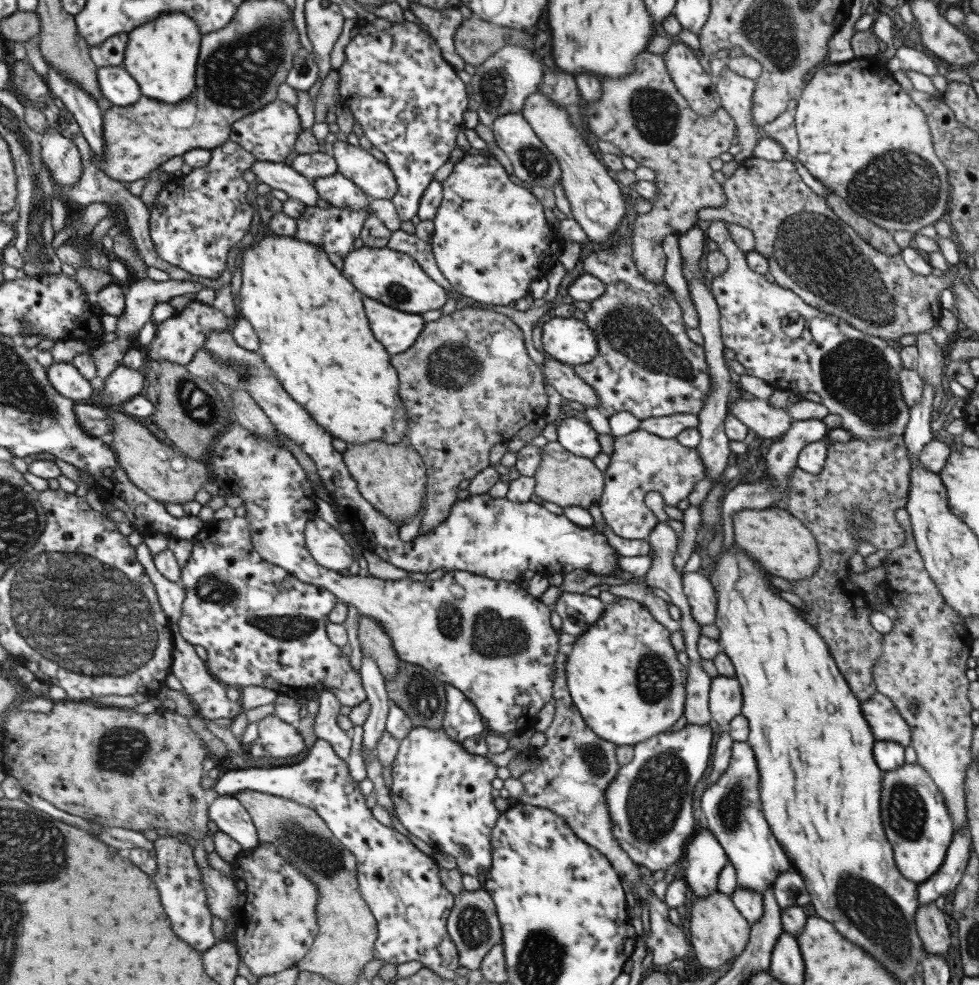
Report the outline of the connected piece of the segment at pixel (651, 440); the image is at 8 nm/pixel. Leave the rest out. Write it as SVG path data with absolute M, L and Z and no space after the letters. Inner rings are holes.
M634 429L623 436L613 436L613 450L610 454L607 468L602 472L603 488L597 504L602 518L617 536L627 540L645 539L650 530L658 523L651 510L643 503L643 496L647 492L658 492L664 506L673 506L683 500L693 490L693 485L705 477L705 467L701 462L700 455L694 448L681 446L675 438L663 439L642 429Z

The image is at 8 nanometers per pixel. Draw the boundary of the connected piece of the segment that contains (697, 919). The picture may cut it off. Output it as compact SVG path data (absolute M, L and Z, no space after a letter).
M716 890L691 901L689 908L689 943L695 960L705 968L723 969L744 949L748 941L750 924L737 912L730 897Z

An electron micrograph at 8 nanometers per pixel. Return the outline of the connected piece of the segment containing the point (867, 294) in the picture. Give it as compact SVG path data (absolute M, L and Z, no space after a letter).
M751 156L741 162L738 162L737 169L729 178L725 179L722 186L723 194L725 195L725 202L723 206L717 208L701 208L697 210L696 219L702 221L723 220L727 223L735 223L741 225L743 228L747 228L754 237L755 248L761 256L766 258L768 262L767 276L777 286L785 287L787 290L792 290L793 294L796 294L805 304L812 306L820 311L825 311L825 314L832 314L835 317L842 318L849 326L854 329L860 330L862 333L870 334L871 336L889 340L898 340L903 334L915 334L918 332L927 332L932 326L936 326L939 313L942 311L938 298L940 292L944 288L948 288L948 278L950 272L936 272L929 276L919 276L914 272L911 272L907 265L901 260L899 254L895 256L887 256L886 254L877 252L872 247L869 247L851 228L846 225L840 218L834 215L834 212L825 204L824 198L817 196L801 178L797 175L794 161L785 157L779 162L767 162L761 158L754 158Z

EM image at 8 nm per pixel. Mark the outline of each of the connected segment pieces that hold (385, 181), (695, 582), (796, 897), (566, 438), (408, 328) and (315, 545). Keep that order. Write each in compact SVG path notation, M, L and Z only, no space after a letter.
M326 121L323 124L313 124L311 133L313 137L318 140L330 140L328 143L328 150L336 164L337 173L353 182L361 192L365 193L370 199L390 200L395 194L396 183L389 167L386 163L379 162L371 156L371 154L363 150L360 146L355 148L347 144L347 142L339 142L329 137L329 129L325 128Z
M696 571L680 574L679 578L681 578L681 590L691 610L693 621L700 629L703 624L713 624L717 600L709 579L697 574Z
M794 870L779 873L771 885L780 910L786 906L801 907L810 902L803 879Z
M576 417L562 419L556 426L556 441L571 454L592 459L599 454L597 434L588 422Z
M362 295L362 307L371 334L391 356L407 350L424 325L421 315L389 308L365 295Z
M317 516L305 523L304 545L311 558L323 568L338 572L351 566L352 550L341 531Z

